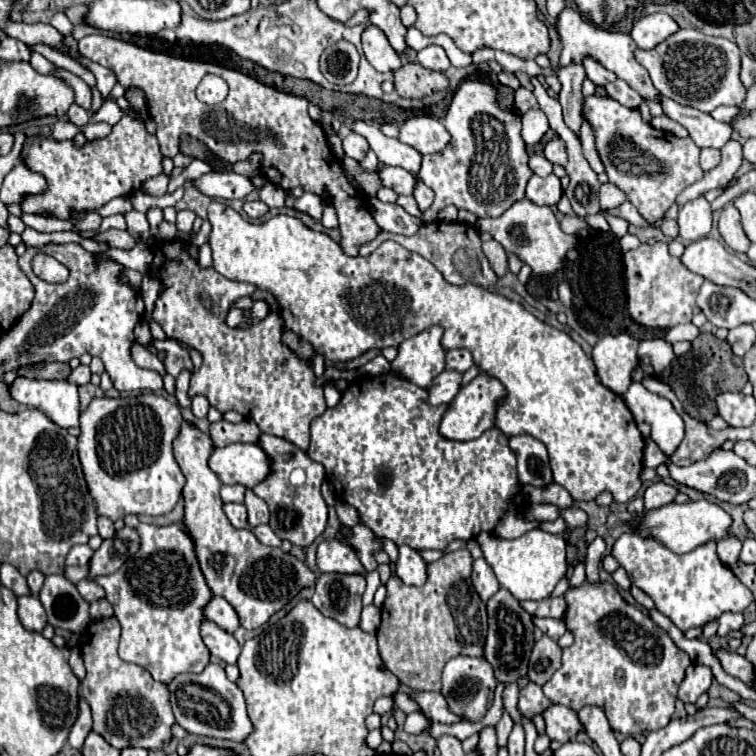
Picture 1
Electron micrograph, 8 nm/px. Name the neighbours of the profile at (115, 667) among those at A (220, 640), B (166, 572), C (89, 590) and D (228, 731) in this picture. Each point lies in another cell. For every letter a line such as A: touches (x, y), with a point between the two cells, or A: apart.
A: apart
B: touches (133, 663)
C: apart
D: touches (170, 705)

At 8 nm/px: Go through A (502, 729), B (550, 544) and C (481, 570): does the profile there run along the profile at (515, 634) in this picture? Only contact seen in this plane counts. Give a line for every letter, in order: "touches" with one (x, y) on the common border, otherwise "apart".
A: touches (509, 714)
B: touches (510, 593)
C: touches (493, 594)

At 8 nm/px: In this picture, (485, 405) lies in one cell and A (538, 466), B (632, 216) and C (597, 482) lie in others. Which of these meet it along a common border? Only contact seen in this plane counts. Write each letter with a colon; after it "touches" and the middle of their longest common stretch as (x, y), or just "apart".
A: apart
B: apart
C: touches (500, 397)

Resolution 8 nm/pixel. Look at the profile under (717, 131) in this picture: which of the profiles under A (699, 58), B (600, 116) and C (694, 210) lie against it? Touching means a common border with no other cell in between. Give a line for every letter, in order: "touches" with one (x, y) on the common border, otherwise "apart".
A: touches (682, 103)
B: touches (694, 141)
C: apart

